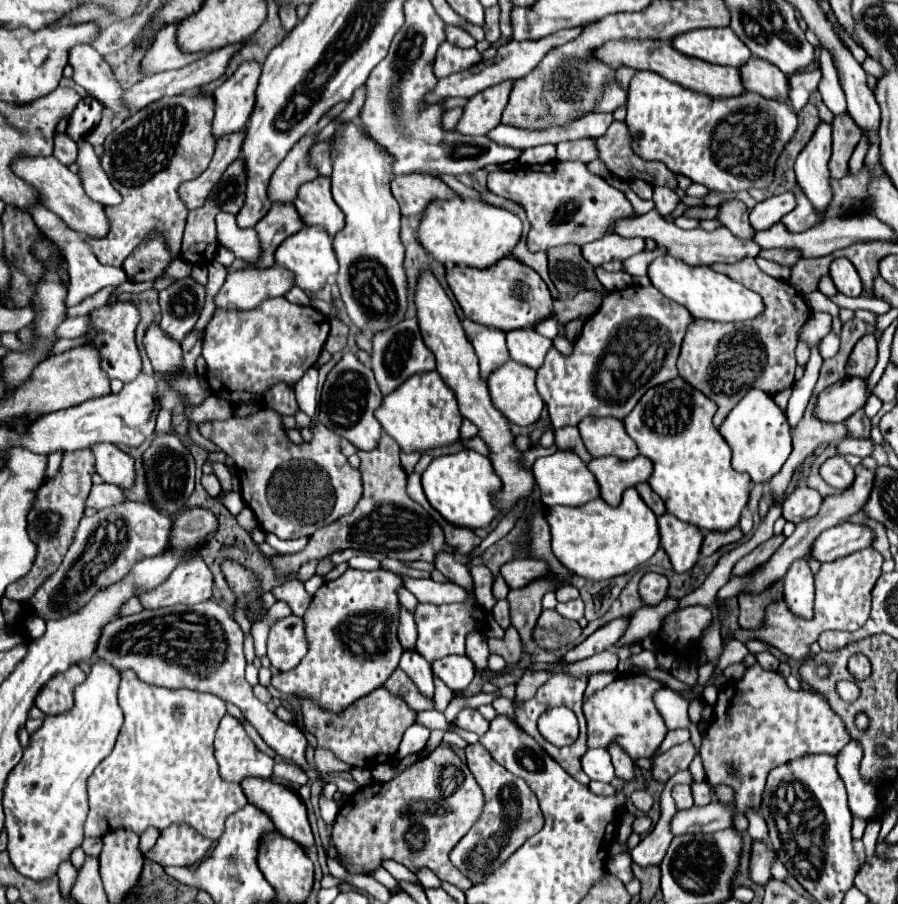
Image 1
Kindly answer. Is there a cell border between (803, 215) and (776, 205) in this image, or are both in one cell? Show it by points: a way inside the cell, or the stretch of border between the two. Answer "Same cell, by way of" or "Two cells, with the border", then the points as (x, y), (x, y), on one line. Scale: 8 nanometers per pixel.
Two cells, with the border (781, 221), (781, 218), (783, 218), (785, 214), (788, 214), (789, 212), (792, 212), (795, 209), (796, 196), (793, 194), (793, 191)

